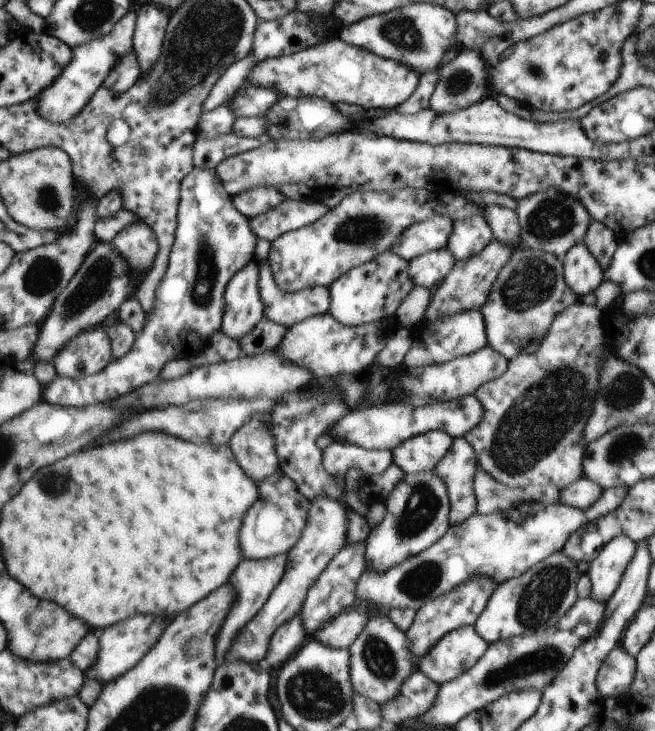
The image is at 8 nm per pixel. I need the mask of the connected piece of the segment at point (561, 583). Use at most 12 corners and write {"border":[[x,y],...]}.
{"border":[[562,551],[503,582],[475,629],[489,643],[541,634],[576,602]]}

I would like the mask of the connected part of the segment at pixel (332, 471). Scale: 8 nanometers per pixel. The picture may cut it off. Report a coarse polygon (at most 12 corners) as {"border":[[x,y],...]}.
{"border":[[333,443],[323,450],[330,476],[359,467],[366,476],[392,464],[391,450]]}

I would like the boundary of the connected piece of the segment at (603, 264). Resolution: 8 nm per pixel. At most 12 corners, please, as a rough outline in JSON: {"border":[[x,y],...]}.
{"border":[[592,219],[583,242],[603,272],[619,243]]}

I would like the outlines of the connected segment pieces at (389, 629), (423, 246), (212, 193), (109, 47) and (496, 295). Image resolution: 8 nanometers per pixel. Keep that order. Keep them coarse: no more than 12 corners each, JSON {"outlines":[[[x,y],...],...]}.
{"outlines":[[[374,616],[348,650],[351,683],[381,707],[416,671],[407,633]],[[435,216],[403,234],[393,250],[410,262],[447,248],[453,220]],[[218,171],[182,184],[154,316],[126,356],[46,401],[112,402],[200,354],[227,286],[255,260],[249,218]],[[135,9],[39,96],[40,114],[72,123],[134,48]],[[522,247],[482,313],[512,360],[579,299],[563,261]]]}

